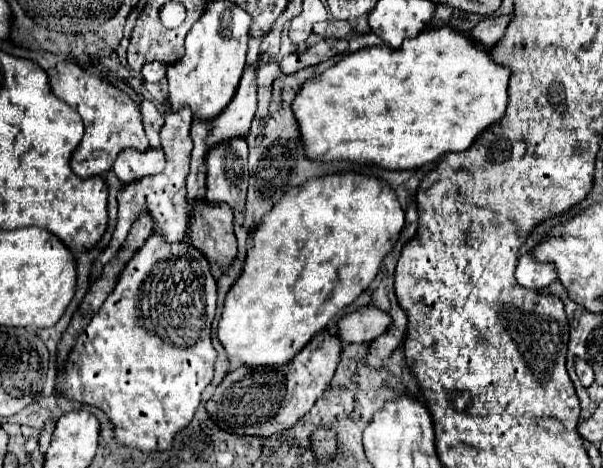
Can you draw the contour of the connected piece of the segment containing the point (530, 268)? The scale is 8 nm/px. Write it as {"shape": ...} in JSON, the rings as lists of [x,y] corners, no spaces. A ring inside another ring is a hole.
{"shape":[[[524,254],[516,266],[516,280],[528,290],[542,292],[556,280],[556,272],[552,272],[550,264],[536,264],[530,254]]]}

